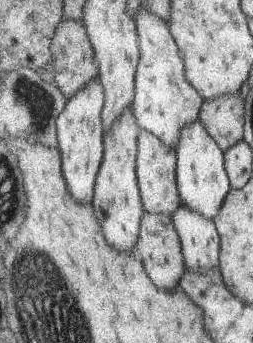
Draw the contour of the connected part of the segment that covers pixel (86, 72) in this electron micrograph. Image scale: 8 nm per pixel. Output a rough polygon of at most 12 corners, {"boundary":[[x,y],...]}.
{"boundary":[[84,21],[53,35],[53,79],[67,99],[100,75]]}

